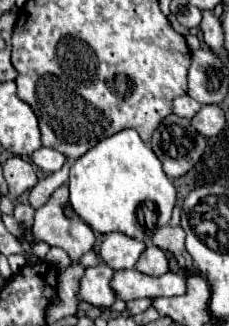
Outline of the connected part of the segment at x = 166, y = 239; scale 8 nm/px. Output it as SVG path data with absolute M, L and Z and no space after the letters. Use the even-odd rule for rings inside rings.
M172 225L158 227L152 235L152 241L156 247L160 247L162 251L170 251L182 268L191 269L192 258L185 249L185 238L182 227L172 227Z

